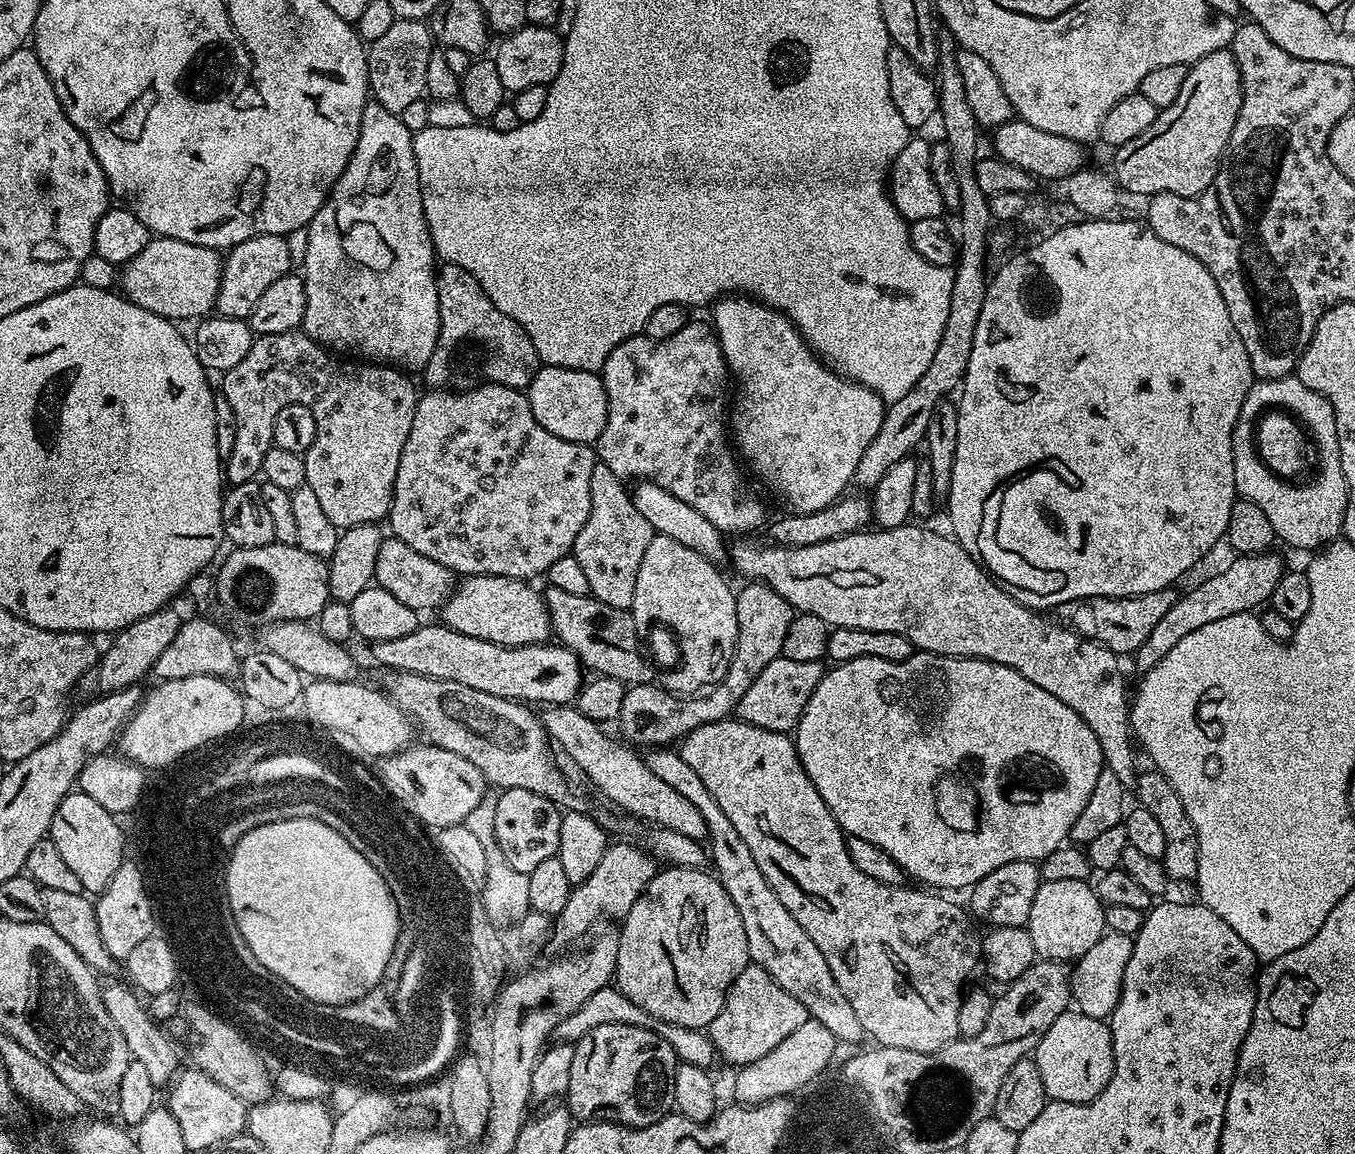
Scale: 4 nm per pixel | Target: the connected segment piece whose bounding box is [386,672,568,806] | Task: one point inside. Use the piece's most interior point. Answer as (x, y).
(508, 743)

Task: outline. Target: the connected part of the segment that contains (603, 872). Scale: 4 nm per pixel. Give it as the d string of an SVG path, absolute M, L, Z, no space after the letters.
M609 843L606 854L602 854L602 862L598 862L594 874L590 874L586 882L573 887L566 906L562 906L562 910L555 916L551 925L551 943L556 943L560 950L567 949L572 946L567 944L582 939L584 935L587 937L593 931L591 928L595 926L599 916L609 916L610 919L619 921L644 893L646 886L656 877L657 871L657 861L653 860L652 855L645 852L643 847Z

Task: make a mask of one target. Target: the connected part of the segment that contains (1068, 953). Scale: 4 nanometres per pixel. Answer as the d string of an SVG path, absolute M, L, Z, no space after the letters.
M1045 880L1037 888L1026 925L1030 942L1041 960L1075 962L1086 954L1105 935L1105 905L1096 896L1096 889L1088 880L1050 882Z

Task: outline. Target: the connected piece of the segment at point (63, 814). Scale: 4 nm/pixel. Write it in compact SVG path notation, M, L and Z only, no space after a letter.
M79 790L69 792L67 798L58 806L58 810L54 810L50 839L54 846L58 846L63 860L78 877L78 882L82 882L85 893L104 892L110 878L114 878L118 866L125 863L124 832L116 820L119 819L113 813L98 806L94 798Z

